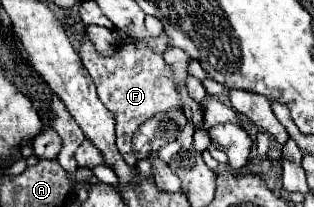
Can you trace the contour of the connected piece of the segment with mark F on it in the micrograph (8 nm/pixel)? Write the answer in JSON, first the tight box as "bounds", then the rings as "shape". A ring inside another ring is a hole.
{"bounds":[80,35,180,167],"shape":[[[80,35],[80,57],[84,67],[88,69],[90,77],[96,81],[98,97],[114,113],[116,121],[116,137],[118,137],[118,149],[126,163],[132,167],[136,165],[136,157],[132,155],[132,135],[134,131],[148,121],[154,113],[170,111],[172,107],[180,107],[180,93],[176,91],[176,81],[170,71],[170,67],[164,63],[162,55],[152,53],[144,41],[130,39],[126,45],[122,45],[112,57],[100,57],[94,49],[94,45],[86,39],[86,35]]]}

